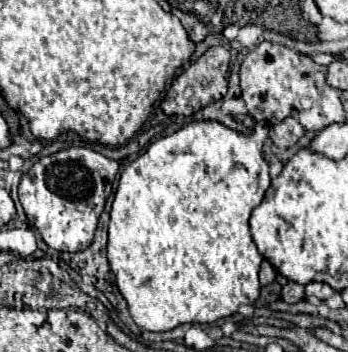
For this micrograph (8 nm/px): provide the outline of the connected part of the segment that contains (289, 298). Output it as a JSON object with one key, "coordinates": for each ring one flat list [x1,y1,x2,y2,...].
{"coordinates":[[288,282,282,288,282,300,288,304,296,304,296,302,304,300,304,286,298,282]]}

